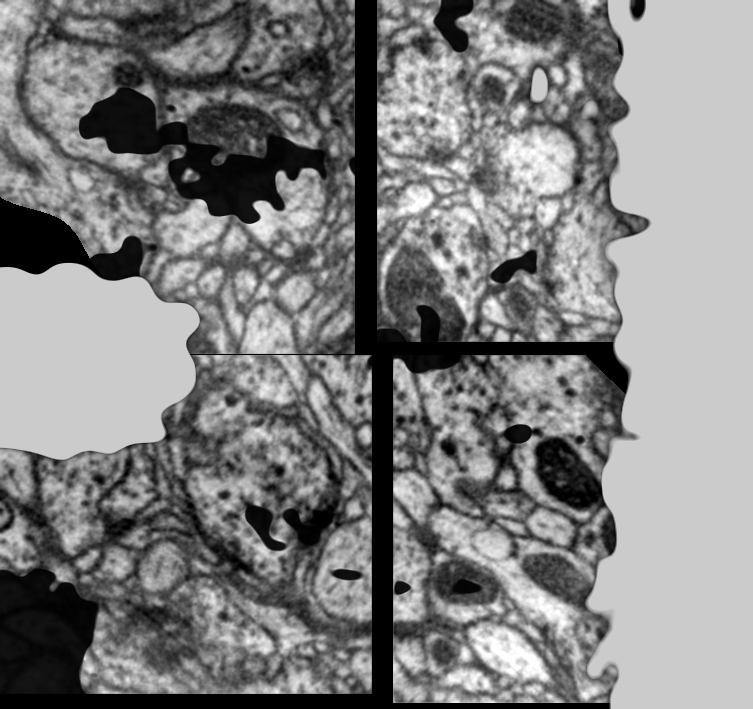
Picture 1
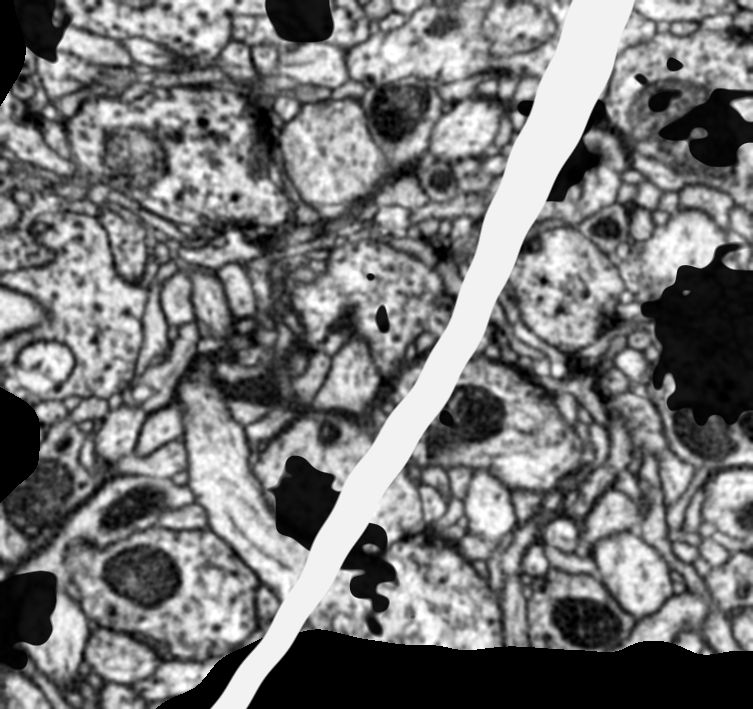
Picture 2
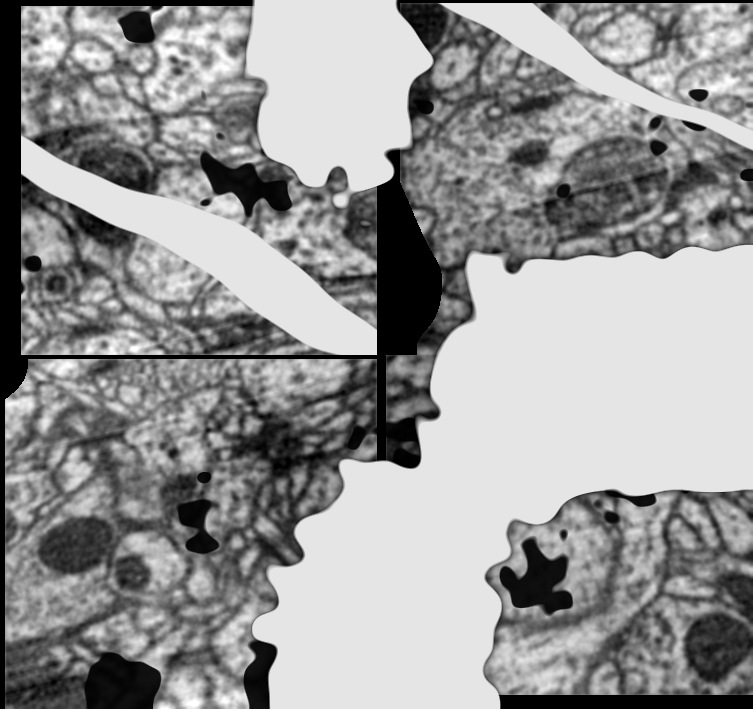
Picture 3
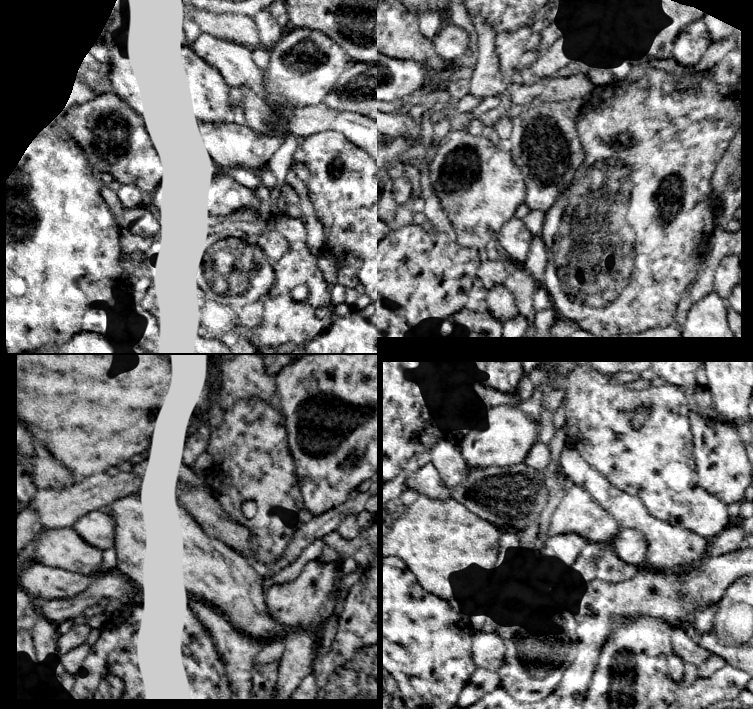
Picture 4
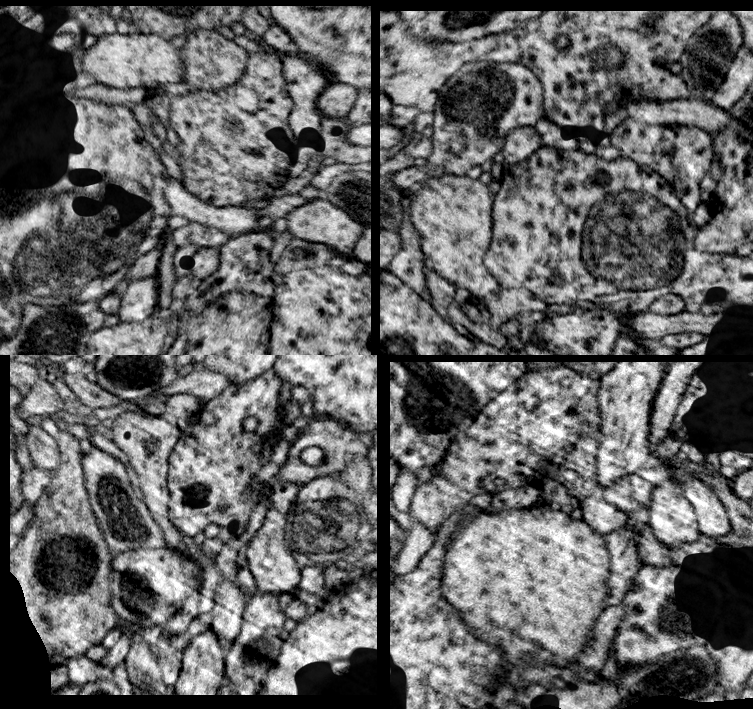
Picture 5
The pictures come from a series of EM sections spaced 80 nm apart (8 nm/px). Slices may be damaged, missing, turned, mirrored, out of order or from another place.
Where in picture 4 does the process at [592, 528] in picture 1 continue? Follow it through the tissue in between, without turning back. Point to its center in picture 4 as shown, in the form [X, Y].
[652, 464]

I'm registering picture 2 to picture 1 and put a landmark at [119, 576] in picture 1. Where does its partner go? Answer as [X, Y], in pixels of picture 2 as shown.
[182, 323]

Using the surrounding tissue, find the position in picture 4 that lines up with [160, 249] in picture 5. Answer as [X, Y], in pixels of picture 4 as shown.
[541, 282]

